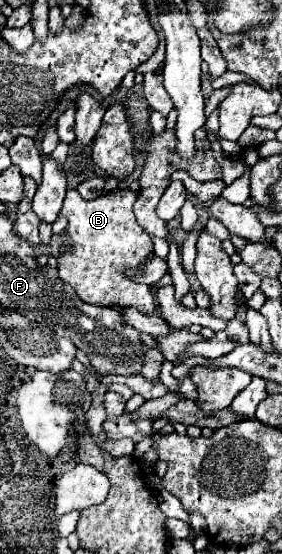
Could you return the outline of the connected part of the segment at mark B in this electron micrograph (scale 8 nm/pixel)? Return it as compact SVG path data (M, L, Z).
M67 190L61 216L69 220L69 226L61 234L65 252L57 258L59 278L71 284L71 288L83 302L99 306L133 306L143 314L153 314L157 306L151 288L145 284L137 284L123 274L129 268L139 270L147 256L153 252L151 236L135 220L135 200L137 192L131 190L117 190L95 200L83 200L77 190Z

